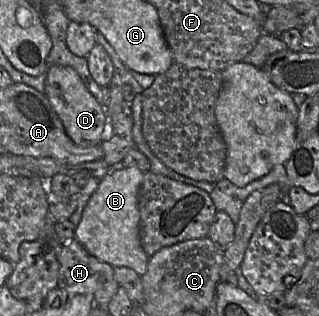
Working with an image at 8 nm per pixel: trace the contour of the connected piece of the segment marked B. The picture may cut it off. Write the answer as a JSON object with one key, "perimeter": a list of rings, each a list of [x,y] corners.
{"perimeter":[[[134,166],[116,169],[99,180],[96,191],[75,226],[75,238],[94,257],[113,267],[128,267],[141,276],[147,271],[149,256],[140,238],[138,196],[146,172]]]}

